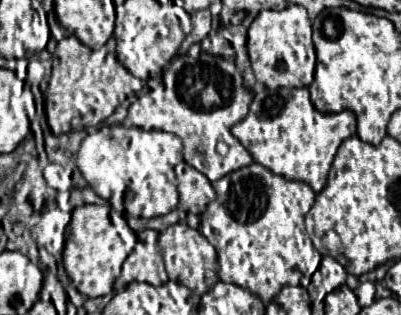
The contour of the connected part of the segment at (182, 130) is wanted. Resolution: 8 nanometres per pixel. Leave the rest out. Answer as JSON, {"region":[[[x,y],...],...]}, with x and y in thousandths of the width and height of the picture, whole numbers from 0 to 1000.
{"region":[[[511,165],[496,184],[466,171],[441,178],[406,222],[406,273],[411,324],[387,324],[392,343],[362,343],[362,317],[347,311],[322,337],[312,394],[441,425],[456,444],[461,514],[506,546],[526,578],[631,514],[626,489],[576,425],[576,400],[616,368],[631,317],[631,298],[606,273],[606,248],[576,190]]]}

